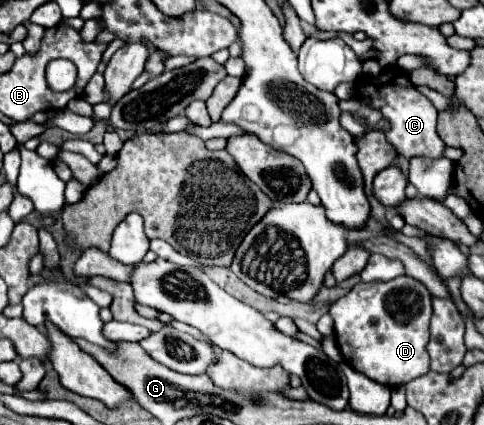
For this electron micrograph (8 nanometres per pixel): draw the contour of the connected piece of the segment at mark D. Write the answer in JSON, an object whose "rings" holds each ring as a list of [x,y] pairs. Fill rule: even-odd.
{"rings":[[[399,276],[389,282],[360,282],[347,296],[343,296],[331,306],[329,314],[335,322],[335,336],[345,362],[351,364],[351,368],[355,368],[357,372],[365,374],[367,378],[385,384],[389,388],[397,388],[429,372],[427,342],[429,342],[429,318],[431,318],[431,294],[419,280]]]}

